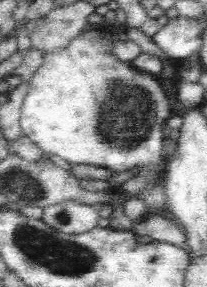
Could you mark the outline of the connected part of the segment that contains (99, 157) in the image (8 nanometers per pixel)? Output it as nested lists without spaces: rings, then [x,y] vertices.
[[[87,25],[77,36],[74,36],[65,44],[65,46],[59,48],[52,48],[49,50],[40,51],[41,53],[41,63],[38,64],[37,70],[33,72],[33,76],[29,80],[23,81],[27,84],[27,92],[25,93],[25,98],[23,99],[23,106],[21,107],[20,119],[21,119],[21,129],[23,129],[23,134],[25,137],[32,140],[47,156],[61,156],[63,160],[67,160],[69,164],[78,164],[82,168],[86,165],[93,165],[110,170],[113,173],[127,172],[129,168],[137,168],[134,171],[134,176],[138,172],[147,172],[149,176],[153,176],[151,182],[145,184],[145,188],[141,188],[136,194],[136,199],[142,202],[144,206],[144,218],[147,217],[161,217],[171,221],[171,223],[181,226],[176,221],[176,216],[174,216],[173,211],[169,209],[169,203],[167,203],[167,195],[165,195],[165,168],[166,162],[163,158],[163,128],[166,124],[166,120],[170,118],[175,112],[171,109],[171,104],[169,103],[169,96],[163,88],[163,84],[159,84],[157,76],[141,72],[137,67],[134,67],[131,62],[123,62],[121,59],[117,58],[115,51],[113,51],[113,42],[118,40],[118,30],[114,27],[109,27],[107,29],[103,27],[97,27],[93,25]]]

